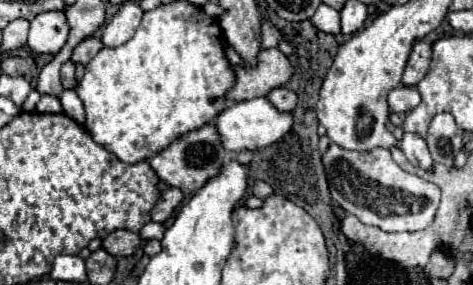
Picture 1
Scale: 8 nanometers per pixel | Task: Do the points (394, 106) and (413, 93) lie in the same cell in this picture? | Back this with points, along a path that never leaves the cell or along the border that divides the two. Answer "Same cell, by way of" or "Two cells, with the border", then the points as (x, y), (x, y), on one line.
Same cell, by way of (400, 93)

